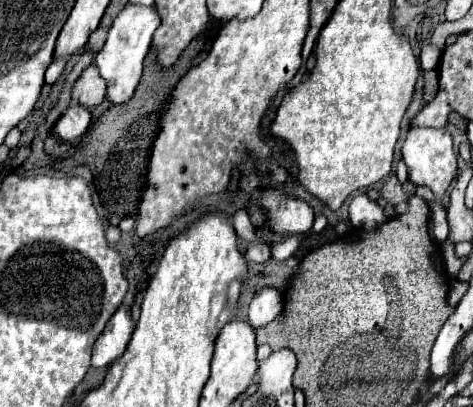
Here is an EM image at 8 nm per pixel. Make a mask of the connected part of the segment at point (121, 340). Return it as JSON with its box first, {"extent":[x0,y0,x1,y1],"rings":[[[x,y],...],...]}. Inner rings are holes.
{"extent":[92,308,134,368],"rings":[[[118,308],[116,314],[110,318],[106,330],[98,336],[94,344],[92,366],[104,368],[110,366],[116,358],[120,358],[130,342],[132,332],[134,332],[134,322],[130,316],[130,308]]]}

